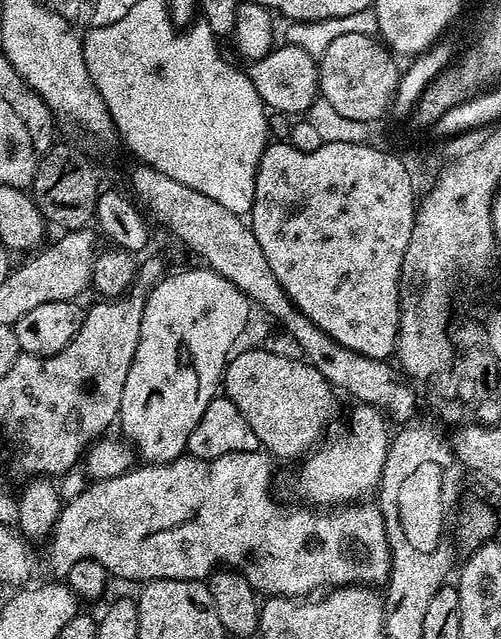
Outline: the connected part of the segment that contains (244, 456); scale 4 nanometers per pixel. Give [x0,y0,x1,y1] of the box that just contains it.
[48,450,392,599]

